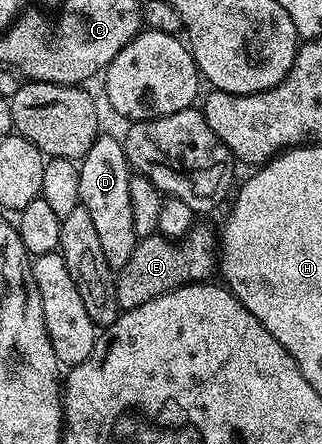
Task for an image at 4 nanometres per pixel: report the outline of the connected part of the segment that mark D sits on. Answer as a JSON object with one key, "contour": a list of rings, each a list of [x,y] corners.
{"contour":[[[100,135],[92,143],[88,155],[82,158],[80,171],[80,203],[92,215],[92,223],[96,223],[96,235],[100,235],[100,248],[104,250],[104,259],[111,269],[117,271],[132,259],[132,251],[140,238],[136,235],[136,227],[132,227],[132,195],[130,194],[130,178],[132,166],[126,156],[123,142],[114,137]]]}

